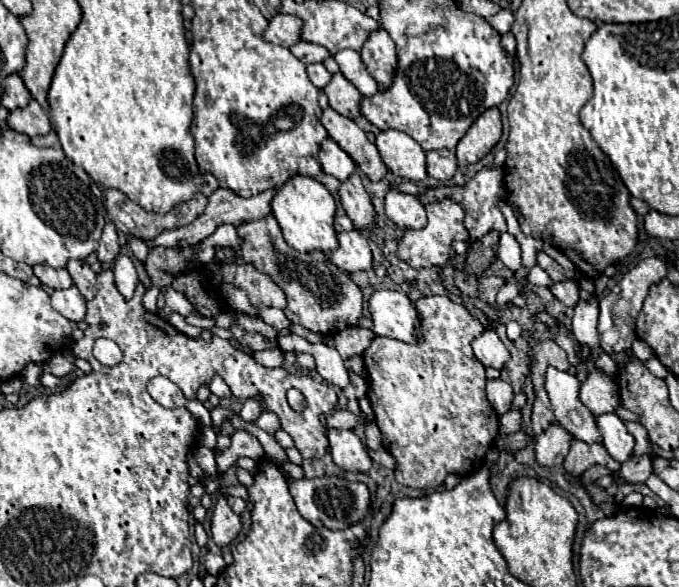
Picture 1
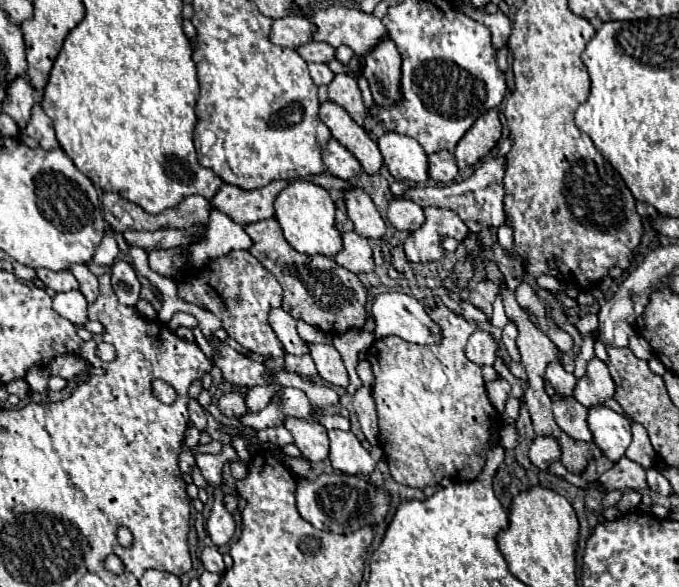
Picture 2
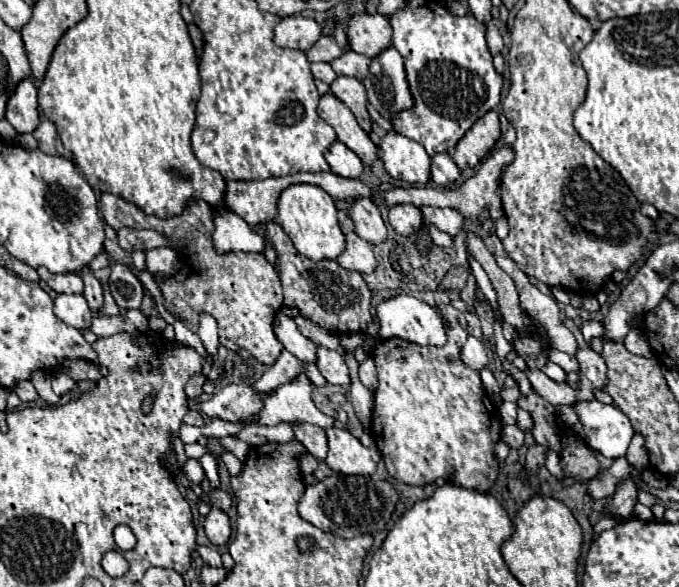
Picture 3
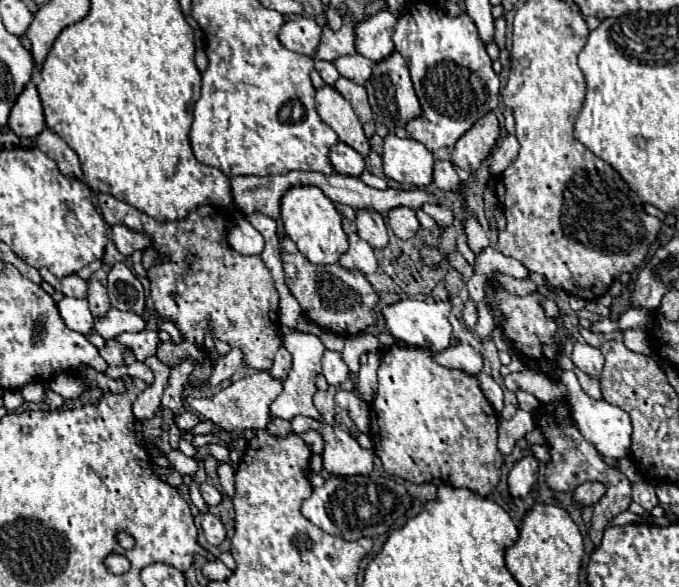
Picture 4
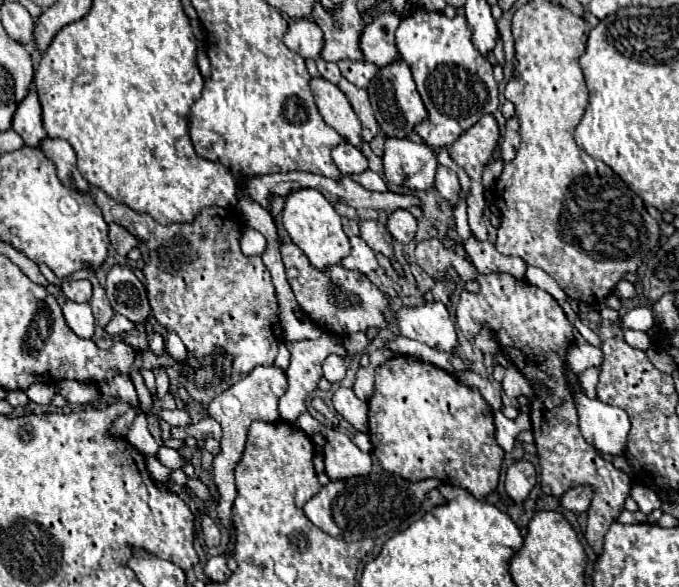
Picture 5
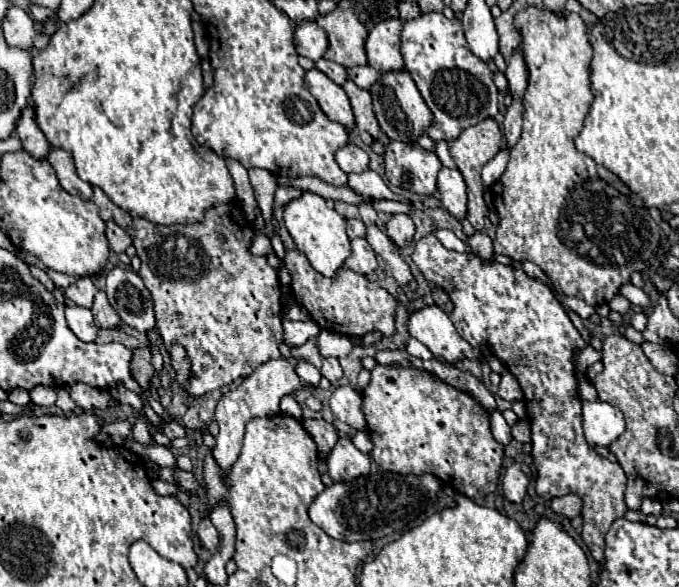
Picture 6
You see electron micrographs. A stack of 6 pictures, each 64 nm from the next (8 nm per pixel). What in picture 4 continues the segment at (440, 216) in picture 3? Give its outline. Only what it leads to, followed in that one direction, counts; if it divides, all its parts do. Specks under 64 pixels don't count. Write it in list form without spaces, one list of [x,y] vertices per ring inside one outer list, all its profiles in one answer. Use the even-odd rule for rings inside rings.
[[[424,204],[422,210],[432,216],[440,228],[450,228],[454,224],[454,212],[450,208],[444,208],[444,206],[434,206],[434,204]]]

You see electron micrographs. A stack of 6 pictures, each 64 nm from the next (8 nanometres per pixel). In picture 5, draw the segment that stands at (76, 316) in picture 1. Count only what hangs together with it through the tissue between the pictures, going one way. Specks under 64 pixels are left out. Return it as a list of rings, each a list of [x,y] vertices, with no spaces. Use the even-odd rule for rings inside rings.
[[[66,300],[62,304],[62,312],[66,318],[66,324],[80,336],[80,338],[92,338],[94,334],[94,316],[86,302],[74,302]]]

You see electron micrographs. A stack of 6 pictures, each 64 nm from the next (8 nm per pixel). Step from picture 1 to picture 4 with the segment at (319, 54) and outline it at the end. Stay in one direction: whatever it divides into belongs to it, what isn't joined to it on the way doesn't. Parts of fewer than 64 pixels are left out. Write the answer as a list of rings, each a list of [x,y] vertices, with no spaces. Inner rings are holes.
[[[346,16],[340,32],[332,32],[328,26],[322,28],[322,40],[314,52],[314,58],[334,62],[336,58],[354,54],[354,52],[356,52],[356,48],[354,48],[354,18]]]

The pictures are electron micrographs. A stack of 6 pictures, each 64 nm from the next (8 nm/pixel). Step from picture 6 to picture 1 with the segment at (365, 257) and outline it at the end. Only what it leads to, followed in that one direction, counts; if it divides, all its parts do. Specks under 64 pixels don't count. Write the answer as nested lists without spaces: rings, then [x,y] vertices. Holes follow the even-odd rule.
[[[358,230],[340,232],[338,248],[328,254],[328,260],[344,272],[358,272],[372,268],[372,252],[368,250],[366,238]]]

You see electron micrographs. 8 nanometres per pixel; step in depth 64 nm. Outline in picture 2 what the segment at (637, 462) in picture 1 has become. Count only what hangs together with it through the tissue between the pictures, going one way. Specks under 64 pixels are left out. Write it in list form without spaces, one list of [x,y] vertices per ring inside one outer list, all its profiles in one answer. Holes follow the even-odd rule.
[[[626,456],[620,458],[610,470],[606,470],[600,476],[600,482],[604,484],[606,490],[624,490],[624,488],[648,490],[646,468],[642,468],[640,464],[628,460]]]

